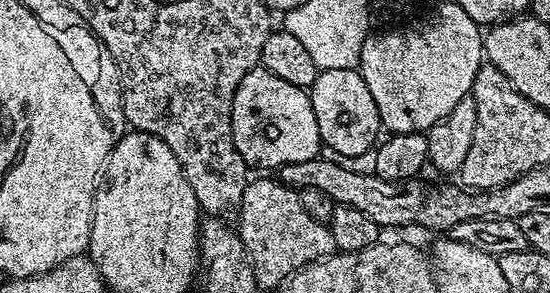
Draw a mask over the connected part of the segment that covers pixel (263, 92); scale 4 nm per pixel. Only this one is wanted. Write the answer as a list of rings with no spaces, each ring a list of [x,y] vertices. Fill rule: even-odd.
[[[264,67],[248,70],[236,86],[232,102],[232,138],[234,148],[240,150],[244,162],[251,169],[277,170],[292,162],[308,162],[312,152],[306,149],[306,136],[298,132],[298,96],[300,90],[284,84],[276,74]]]

